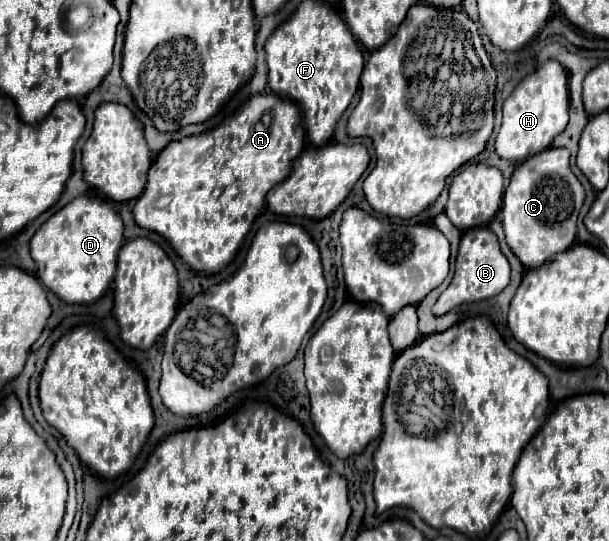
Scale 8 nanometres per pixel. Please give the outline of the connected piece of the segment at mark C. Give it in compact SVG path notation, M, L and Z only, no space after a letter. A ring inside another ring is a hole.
M547 148L521 162L505 190L501 222L513 254L525 268L539 268L553 254L573 246L577 238L577 218L585 200L585 190L569 168L567 148Z

